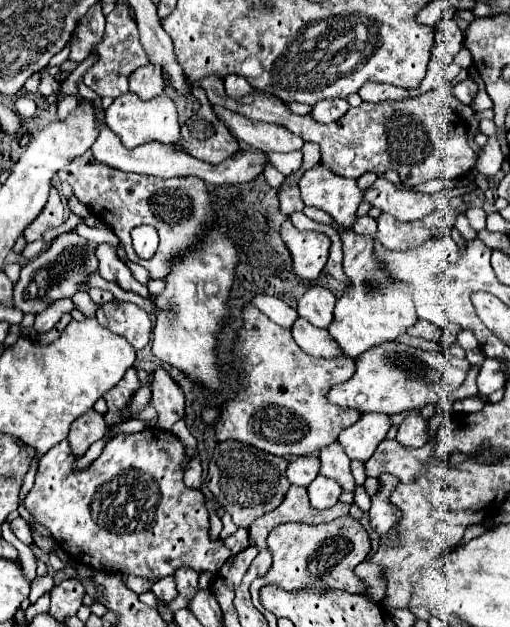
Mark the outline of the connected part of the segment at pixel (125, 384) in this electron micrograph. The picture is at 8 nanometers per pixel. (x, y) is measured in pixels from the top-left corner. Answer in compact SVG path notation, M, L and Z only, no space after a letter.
M130 367L126 371L126 375L110 389L110 393L104 395L104 399L108 403L108 413L106 413L108 425L120 421L120 411L130 403L130 393L134 393L134 389L138 389L138 385L140 385L138 371L134 367Z

